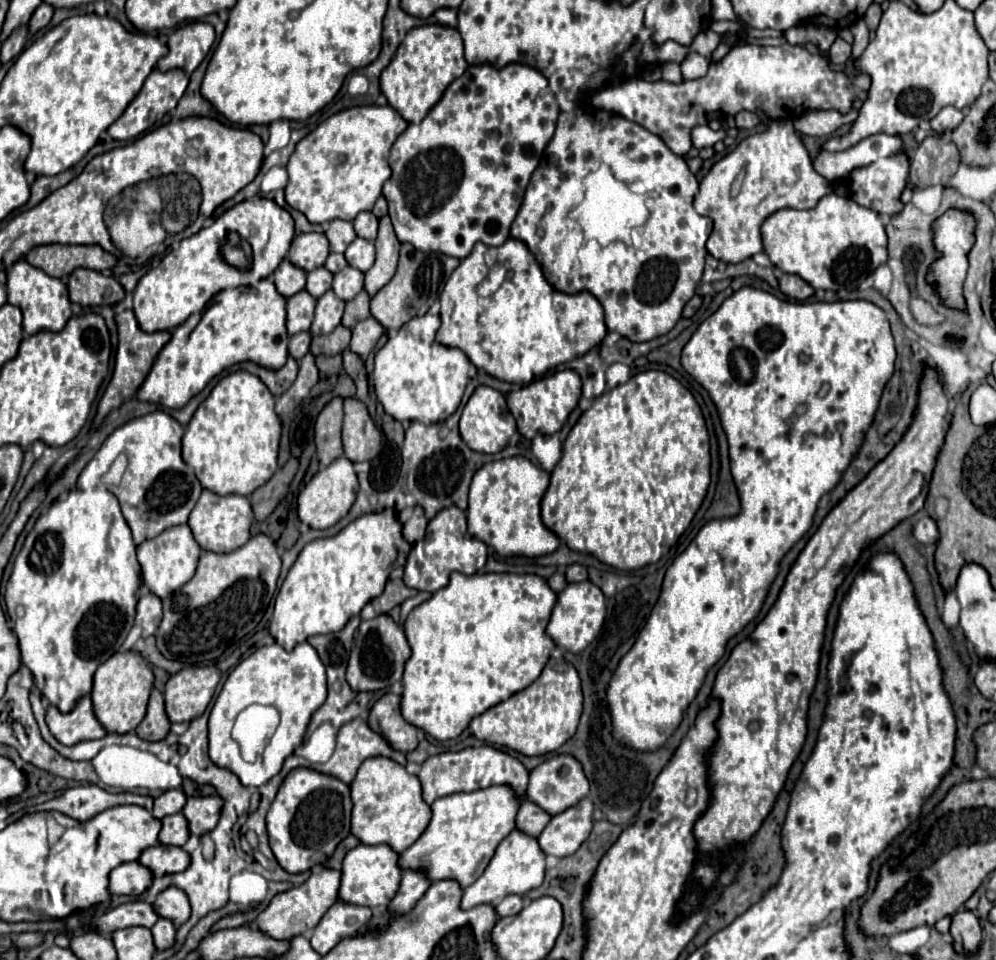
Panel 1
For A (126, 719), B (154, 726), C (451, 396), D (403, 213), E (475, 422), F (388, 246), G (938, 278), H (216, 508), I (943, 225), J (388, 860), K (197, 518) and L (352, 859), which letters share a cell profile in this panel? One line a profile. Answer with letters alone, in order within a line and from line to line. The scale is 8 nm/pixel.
A
B
C
D
E
F
G I
H K
J L

